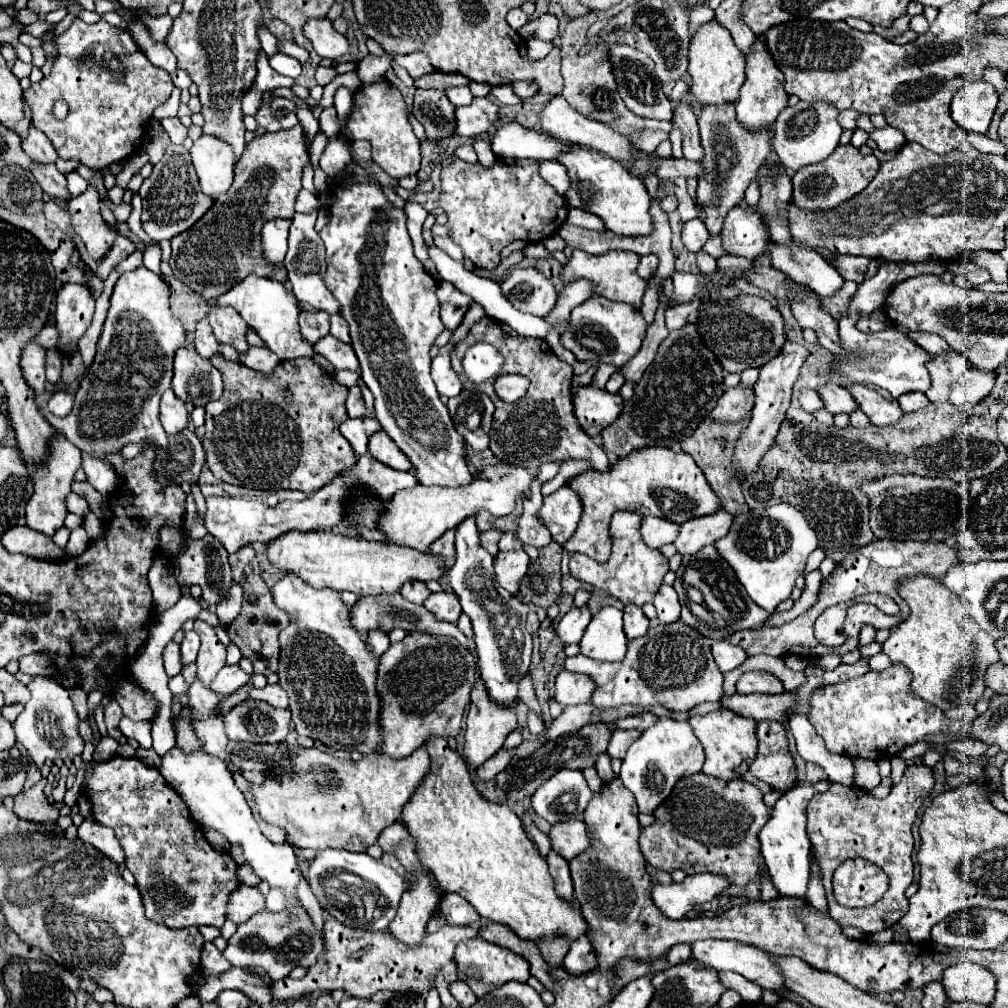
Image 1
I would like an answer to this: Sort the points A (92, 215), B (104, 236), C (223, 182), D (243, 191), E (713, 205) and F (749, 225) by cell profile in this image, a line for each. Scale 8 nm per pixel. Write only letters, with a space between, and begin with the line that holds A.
A B
C
D
E
F

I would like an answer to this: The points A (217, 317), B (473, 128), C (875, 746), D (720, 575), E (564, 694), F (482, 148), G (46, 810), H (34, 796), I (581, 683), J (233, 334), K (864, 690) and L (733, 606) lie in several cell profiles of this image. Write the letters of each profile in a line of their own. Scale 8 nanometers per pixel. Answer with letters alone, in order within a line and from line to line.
A J
B
C K
D L
E I
F
G H

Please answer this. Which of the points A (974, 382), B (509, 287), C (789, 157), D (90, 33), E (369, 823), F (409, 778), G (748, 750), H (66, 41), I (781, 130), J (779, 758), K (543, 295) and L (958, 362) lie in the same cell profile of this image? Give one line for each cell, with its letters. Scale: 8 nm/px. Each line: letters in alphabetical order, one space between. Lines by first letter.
A
B K
C I
D H
E F
G
J
L

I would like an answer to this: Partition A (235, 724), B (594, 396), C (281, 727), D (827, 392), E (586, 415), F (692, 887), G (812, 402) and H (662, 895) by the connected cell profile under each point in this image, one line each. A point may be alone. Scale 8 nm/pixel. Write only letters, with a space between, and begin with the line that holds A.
A C
B E
D
F H
G

